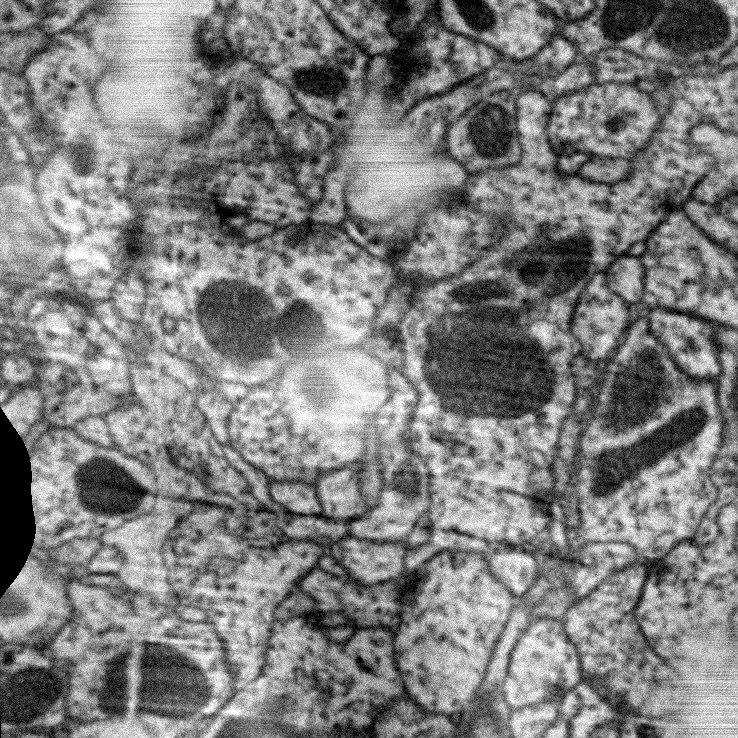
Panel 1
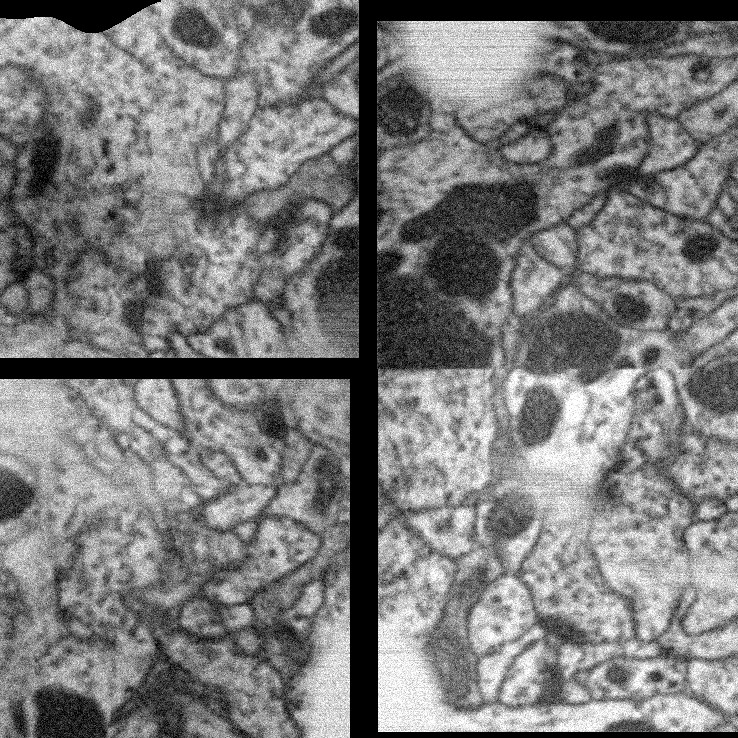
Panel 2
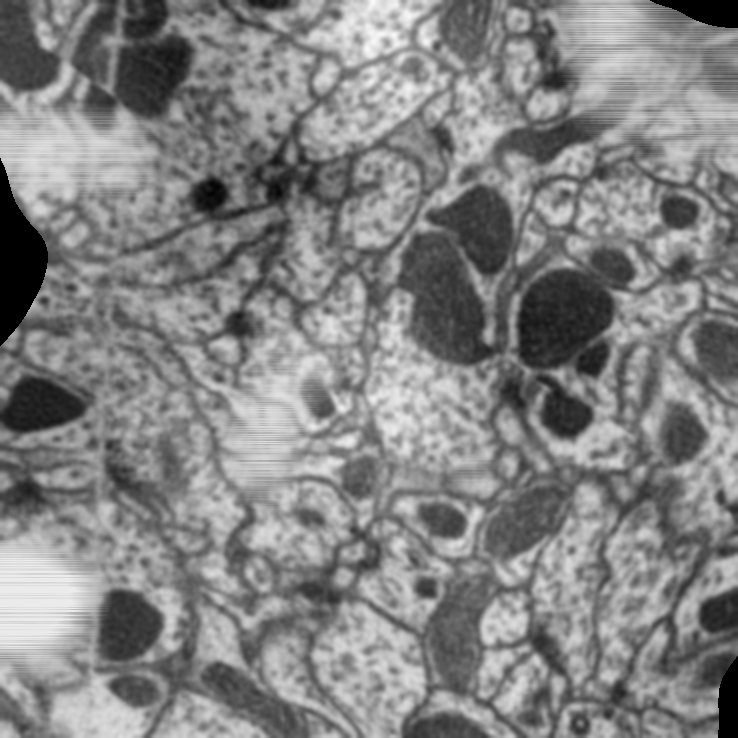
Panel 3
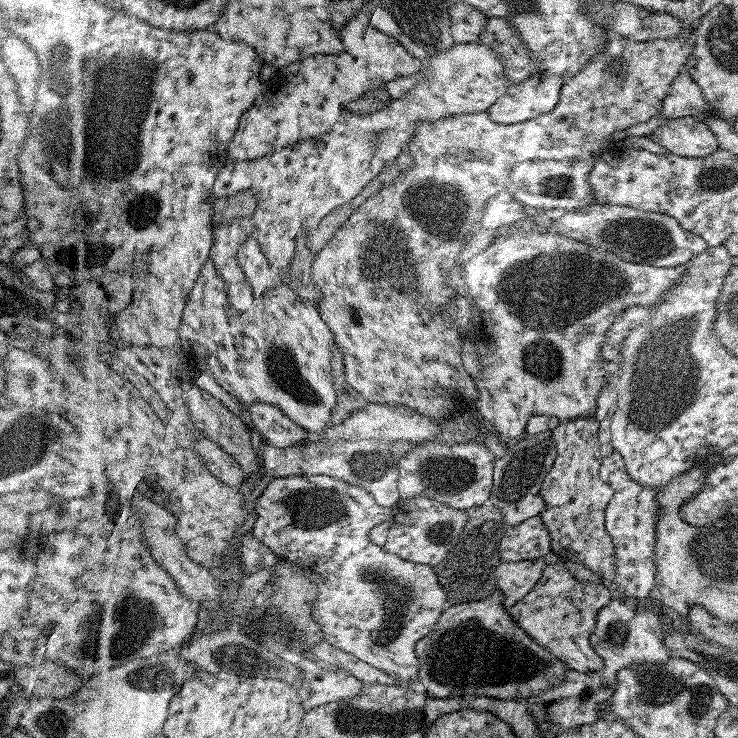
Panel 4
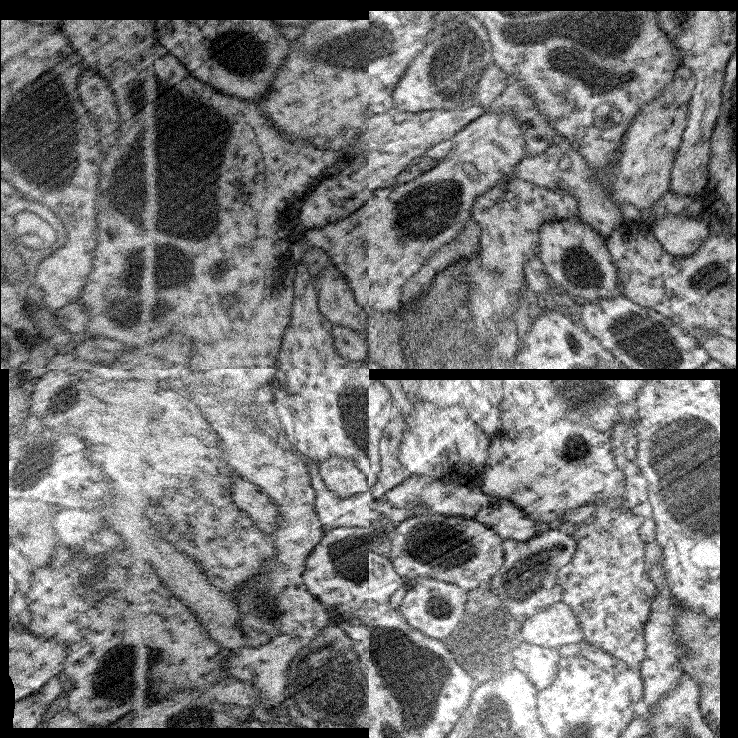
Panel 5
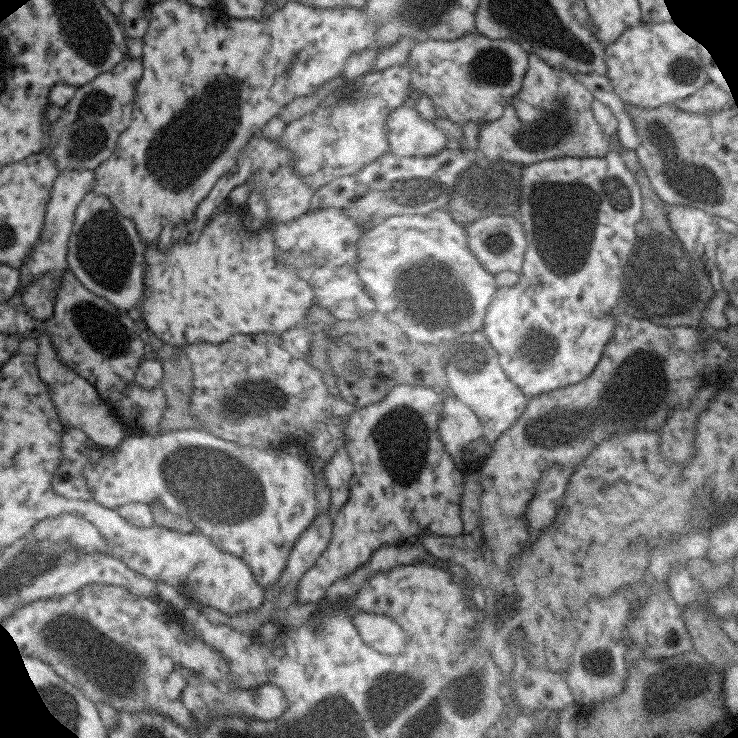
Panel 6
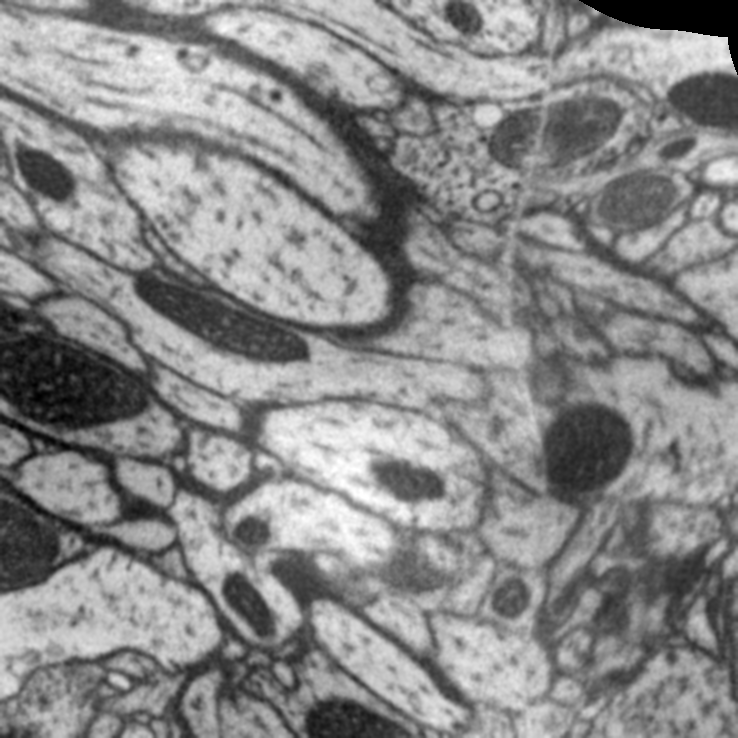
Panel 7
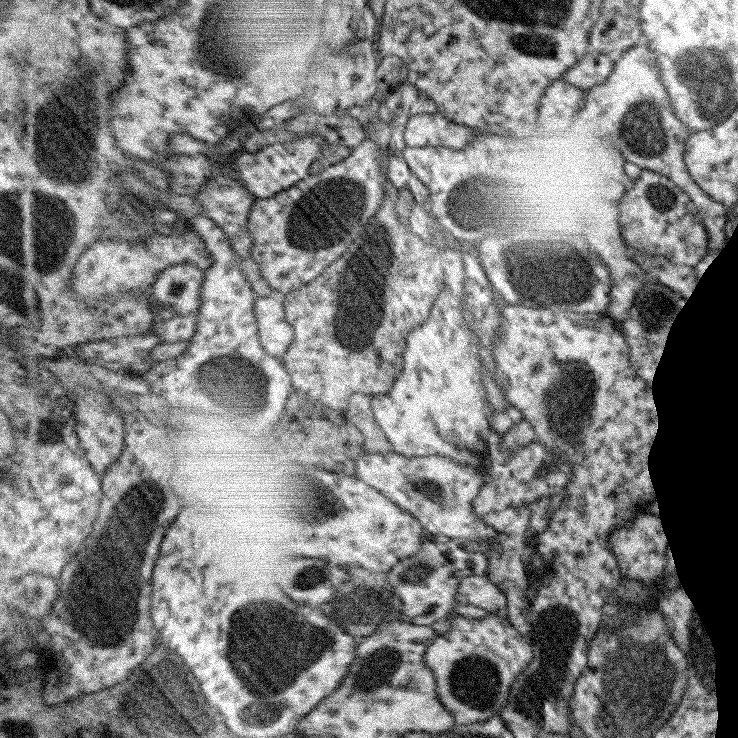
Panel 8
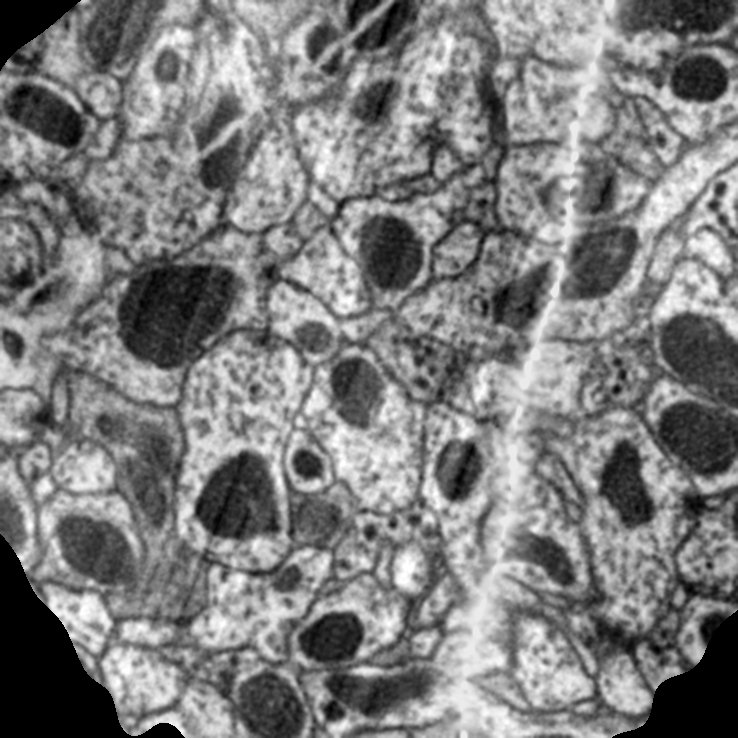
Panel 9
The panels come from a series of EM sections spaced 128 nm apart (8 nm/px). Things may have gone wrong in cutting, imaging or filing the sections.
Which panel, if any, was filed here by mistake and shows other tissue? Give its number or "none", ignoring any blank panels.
7

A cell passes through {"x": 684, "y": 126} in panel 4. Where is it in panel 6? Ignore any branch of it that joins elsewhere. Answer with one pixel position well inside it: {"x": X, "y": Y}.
{"x": 4, "y": 282}

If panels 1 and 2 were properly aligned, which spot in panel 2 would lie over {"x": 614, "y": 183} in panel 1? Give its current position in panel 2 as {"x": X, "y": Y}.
{"x": 547, "y": 162}

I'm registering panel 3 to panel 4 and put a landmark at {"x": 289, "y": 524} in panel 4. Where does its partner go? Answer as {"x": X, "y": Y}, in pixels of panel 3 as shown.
{"x": 280, "y": 530}

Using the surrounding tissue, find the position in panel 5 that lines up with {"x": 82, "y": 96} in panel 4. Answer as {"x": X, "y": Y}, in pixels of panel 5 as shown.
{"x": 155, "y": 145}

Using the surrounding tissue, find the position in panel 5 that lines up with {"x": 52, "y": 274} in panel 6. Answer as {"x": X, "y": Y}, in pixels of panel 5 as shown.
{"x": 657, "y": 284}

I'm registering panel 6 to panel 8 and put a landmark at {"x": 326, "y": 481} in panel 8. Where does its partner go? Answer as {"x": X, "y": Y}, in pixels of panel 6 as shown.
{"x": 401, "y": 316}

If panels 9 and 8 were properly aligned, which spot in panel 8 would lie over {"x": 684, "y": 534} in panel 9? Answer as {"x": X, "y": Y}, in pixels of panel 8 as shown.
{"x": 619, "y": 352}

